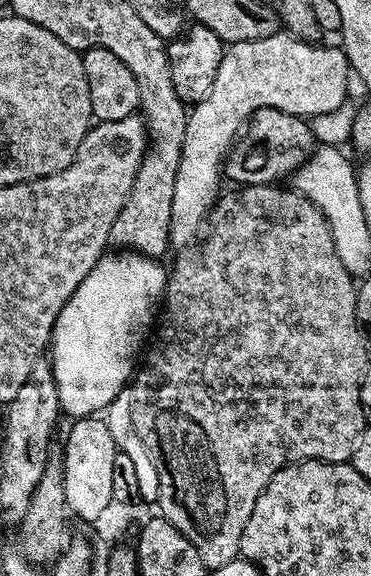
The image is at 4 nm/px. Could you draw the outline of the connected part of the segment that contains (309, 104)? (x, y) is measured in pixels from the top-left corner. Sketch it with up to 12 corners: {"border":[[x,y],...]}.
{"border":[[281,31],[225,48],[188,115],[170,238],[191,246],[258,110],[349,100],[343,48]]}

